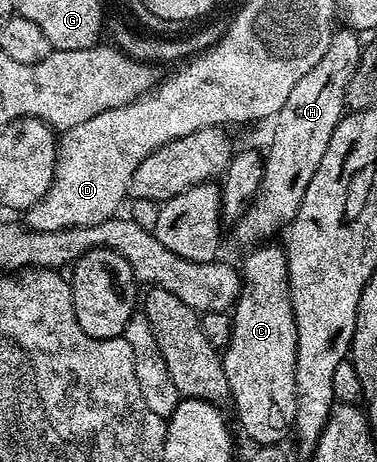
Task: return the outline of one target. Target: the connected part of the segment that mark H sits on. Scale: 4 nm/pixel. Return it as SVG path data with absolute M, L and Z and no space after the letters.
M338 30L331 35L324 58L320 58L320 62L316 62L316 66L312 66L312 70L308 70L308 74L304 74L296 86L292 86L284 106L276 113L270 156L268 152L262 170L262 186L254 193L254 199L245 213L233 225L234 236L242 244L254 246L265 241L262 240L265 236L274 236L281 228L283 231L300 210L304 190L308 190L308 182L312 182L312 174L316 174L320 158L324 158L324 150L328 150L328 142L344 115L346 84L350 80L350 73L358 67L359 33L345 31Z

